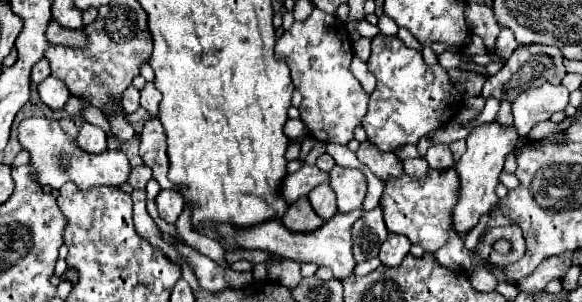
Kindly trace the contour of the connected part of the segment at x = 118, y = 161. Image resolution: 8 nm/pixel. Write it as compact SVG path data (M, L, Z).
M27 118L19 124L19 142L25 150L31 152L31 166L37 170L37 180L41 186L49 184L51 188L61 188L65 182L75 182L81 190L91 190L95 186L121 186L127 182L131 166L129 160L125 156L125 152L121 150L105 150L101 154L89 154L85 150L81 150L73 138L69 138L55 120L49 118Z

